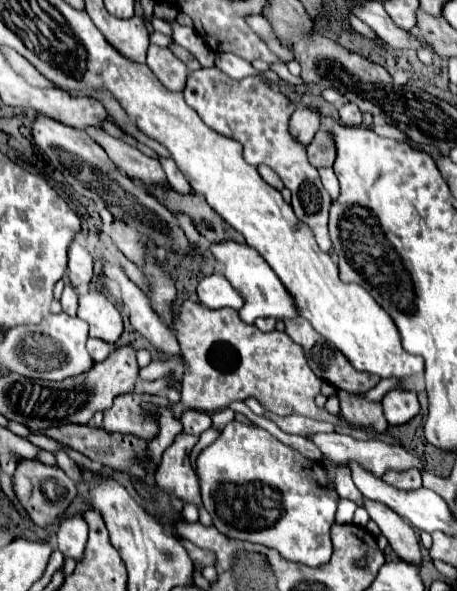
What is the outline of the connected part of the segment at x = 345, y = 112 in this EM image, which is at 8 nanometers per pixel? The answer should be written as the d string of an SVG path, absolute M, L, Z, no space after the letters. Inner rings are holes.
M353 103L343 105L343 107L339 109L339 117L341 117L341 123L343 123L343 125L349 125L349 127L357 127L357 125L361 125L361 121L363 121L361 109L357 109L357 105L353 105Z

